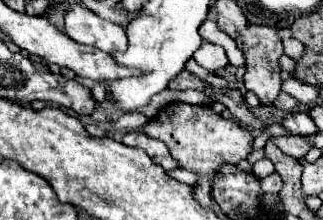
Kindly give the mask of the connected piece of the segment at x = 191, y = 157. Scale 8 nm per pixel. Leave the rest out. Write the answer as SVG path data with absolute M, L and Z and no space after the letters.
M175 102L167 104L155 118L151 118L145 126L143 132L149 138L157 138L167 144L171 156L177 160L181 168L193 170L201 176L199 184L195 186L195 198L203 204L211 204L211 186L213 178L219 172L219 166L223 164L237 164L247 158L251 152L251 142L253 136L241 128L235 120L227 120L211 110L211 106L191 106L185 102Z

